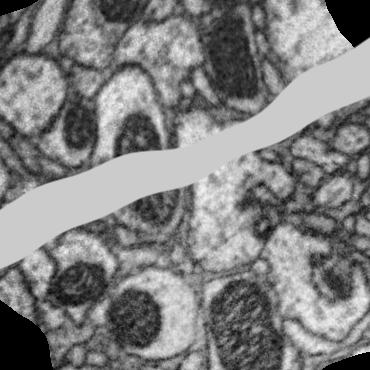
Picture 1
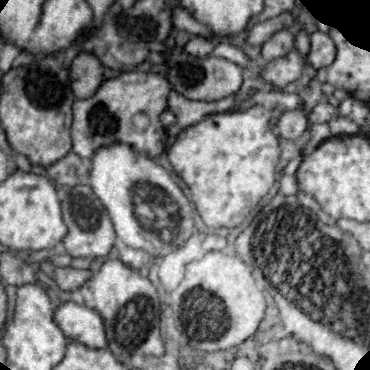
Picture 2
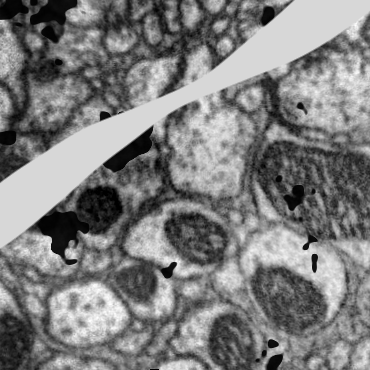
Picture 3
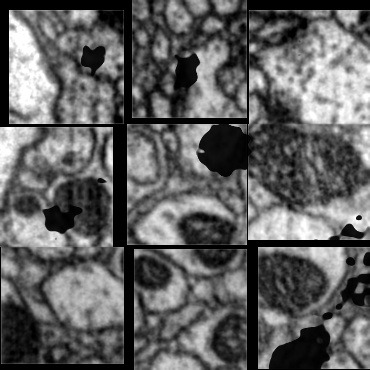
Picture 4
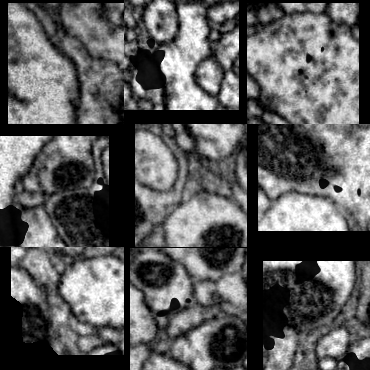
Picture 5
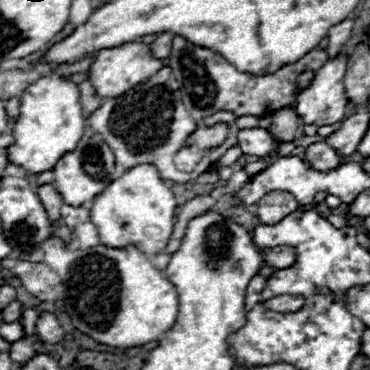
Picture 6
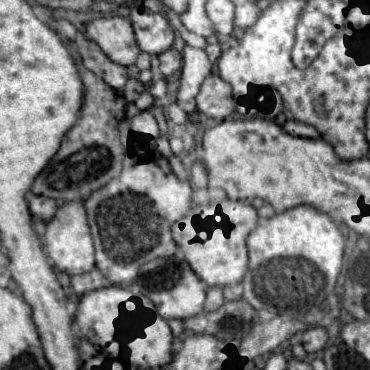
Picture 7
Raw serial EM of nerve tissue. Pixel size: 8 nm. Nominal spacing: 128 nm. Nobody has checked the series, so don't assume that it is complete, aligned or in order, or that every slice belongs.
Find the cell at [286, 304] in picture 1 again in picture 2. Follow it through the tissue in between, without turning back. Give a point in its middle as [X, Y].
[353, 183]

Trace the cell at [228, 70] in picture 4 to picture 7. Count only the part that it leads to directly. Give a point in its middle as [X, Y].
[215, 99]

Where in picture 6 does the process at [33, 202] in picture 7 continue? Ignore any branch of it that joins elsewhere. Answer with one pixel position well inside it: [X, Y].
[161, 48]

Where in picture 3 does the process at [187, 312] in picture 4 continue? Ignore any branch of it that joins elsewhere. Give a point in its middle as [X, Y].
[161, 341]

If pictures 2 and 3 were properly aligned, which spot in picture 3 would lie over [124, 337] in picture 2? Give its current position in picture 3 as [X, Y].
[231, 356]

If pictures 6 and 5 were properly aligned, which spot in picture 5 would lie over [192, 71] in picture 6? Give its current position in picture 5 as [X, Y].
[57, 181]

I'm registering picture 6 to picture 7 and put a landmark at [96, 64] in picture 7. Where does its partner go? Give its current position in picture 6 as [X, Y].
[298, 86]

